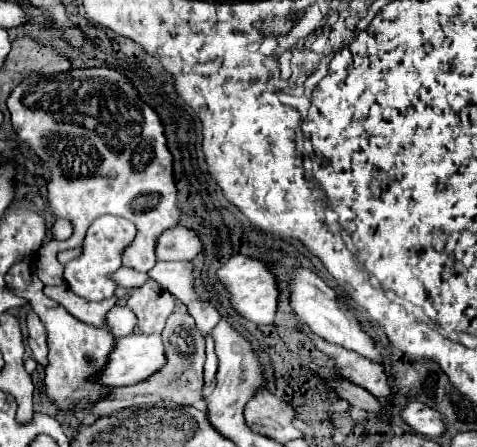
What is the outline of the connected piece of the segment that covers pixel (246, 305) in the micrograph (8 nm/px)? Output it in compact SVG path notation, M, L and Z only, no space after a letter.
M231 256L219 270L217 278L223 284L223 288L229 294L229 306L245 320L251 320L255 324L271 324L275 318L277 310L277 288L275 288L275 278L267 270L265 264L251 260L247 256Z

